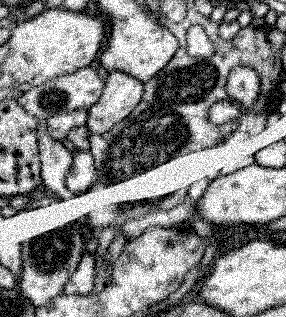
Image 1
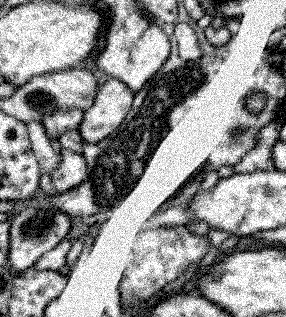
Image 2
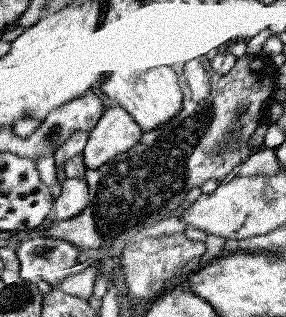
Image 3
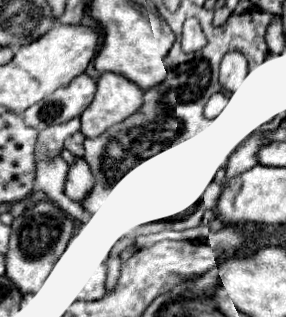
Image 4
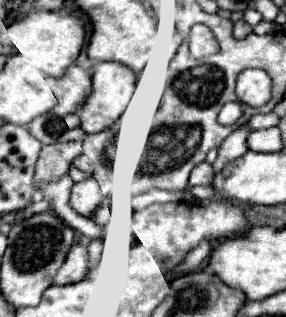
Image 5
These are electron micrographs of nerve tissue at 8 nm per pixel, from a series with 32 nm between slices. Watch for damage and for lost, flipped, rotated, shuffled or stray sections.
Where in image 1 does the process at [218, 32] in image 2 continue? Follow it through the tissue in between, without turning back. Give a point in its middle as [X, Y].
[228, 32]

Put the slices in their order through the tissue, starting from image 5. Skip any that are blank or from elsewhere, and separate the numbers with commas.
5, 4, 1, 2, 3

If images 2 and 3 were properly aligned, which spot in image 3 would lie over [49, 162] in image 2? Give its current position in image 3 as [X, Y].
[56, 196]

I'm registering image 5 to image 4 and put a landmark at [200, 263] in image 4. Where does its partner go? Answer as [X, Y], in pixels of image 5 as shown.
[194, 230]

